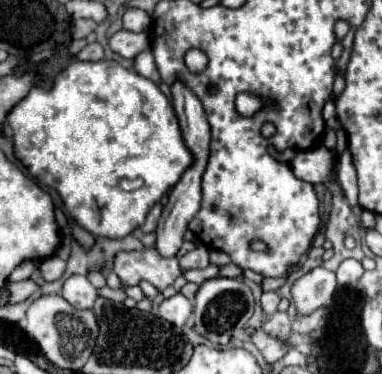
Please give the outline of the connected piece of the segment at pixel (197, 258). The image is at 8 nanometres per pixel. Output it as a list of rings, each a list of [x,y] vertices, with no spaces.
[[[198,245],[196,249],[192,249],[190,253],[186,253],[180,259],[180,267],[182,269],[204,269],[204,267],[208,267],[208,249],[204,245]]]

